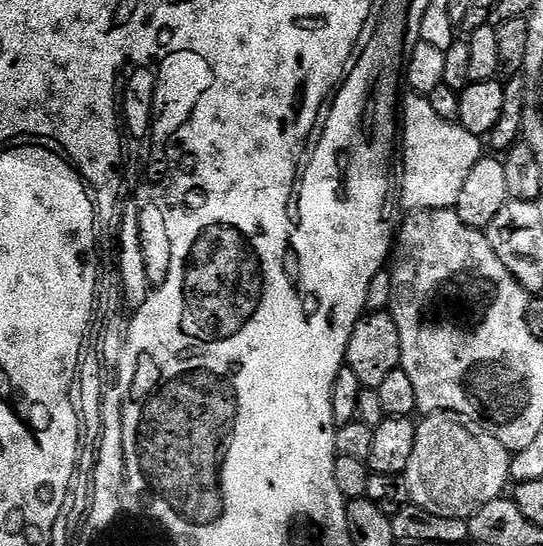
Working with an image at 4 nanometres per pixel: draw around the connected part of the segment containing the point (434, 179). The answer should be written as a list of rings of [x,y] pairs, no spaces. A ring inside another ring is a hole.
[[[410,92],[403,97],[400,116],[402,119],[402,164],[404,160],[404,174],[400,176],[398,200],[401,209],[411,213],[430,209],[453,209],[467,175],[482,158],[483,141],[478,136],[470,134],[459,123],[452,124],[438,118],[438,114],[431,109],[427,97],[421,93]]]

